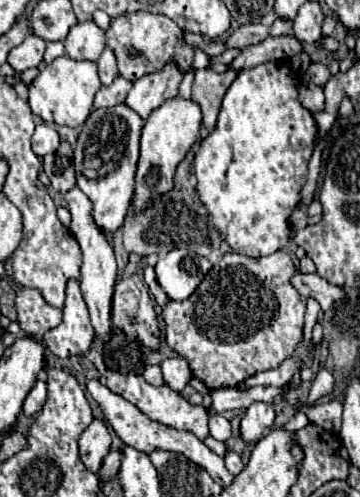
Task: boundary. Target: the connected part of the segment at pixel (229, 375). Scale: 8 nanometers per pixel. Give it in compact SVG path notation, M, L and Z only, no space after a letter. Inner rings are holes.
M275 251L267 257L245 257L227 253L213 265L193 297L185 301L169 301L163 307L167 325L167 345L189 361L191 373L201 379L207 389L237 387L247 377L277 369L303 339L305 307L303 295L291 285L295 265L289 253ZM237 273L253 273L253 285L243 285Z

